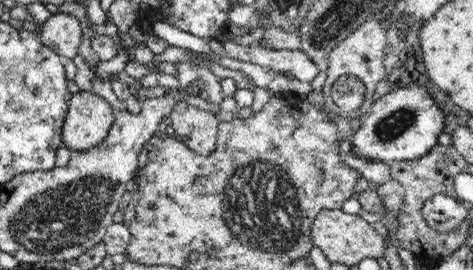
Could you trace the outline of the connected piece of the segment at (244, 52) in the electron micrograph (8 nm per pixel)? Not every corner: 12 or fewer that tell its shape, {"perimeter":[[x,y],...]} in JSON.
{"perimeter":[[222,42],[226,55],[299,81],[319,68],[303,50]]}

